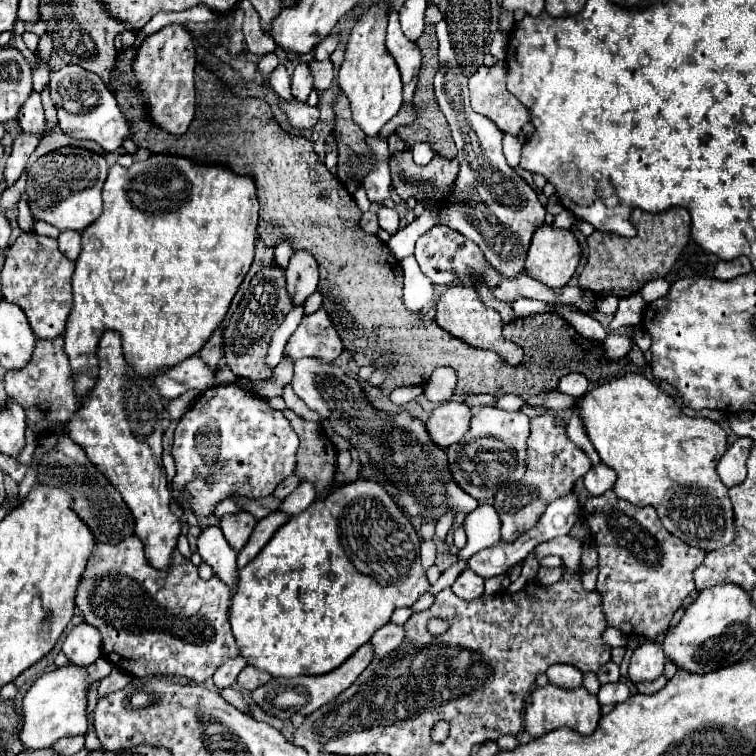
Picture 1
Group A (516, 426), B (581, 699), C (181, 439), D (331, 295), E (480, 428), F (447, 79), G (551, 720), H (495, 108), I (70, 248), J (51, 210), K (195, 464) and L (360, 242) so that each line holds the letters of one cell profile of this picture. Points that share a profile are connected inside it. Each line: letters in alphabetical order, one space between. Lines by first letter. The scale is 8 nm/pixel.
A E
B G
C K
D L
F
H
I
J

